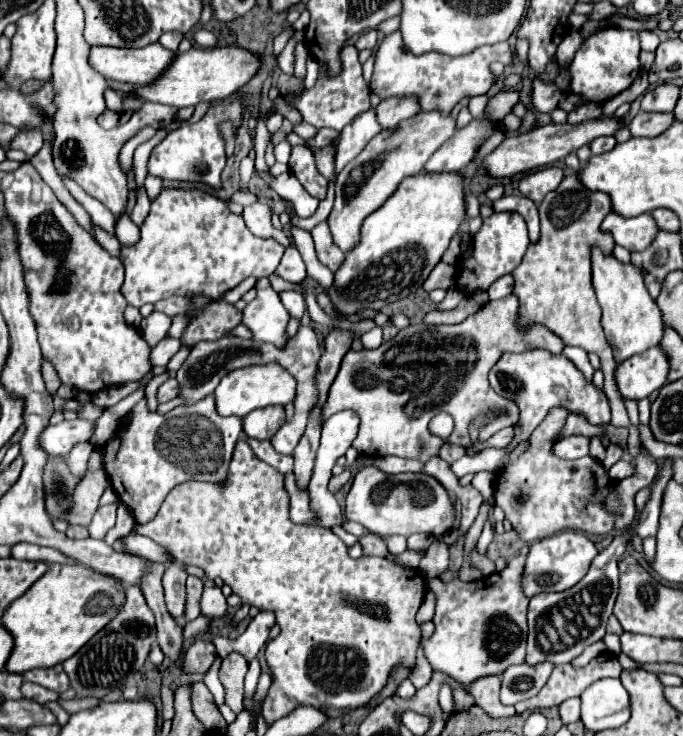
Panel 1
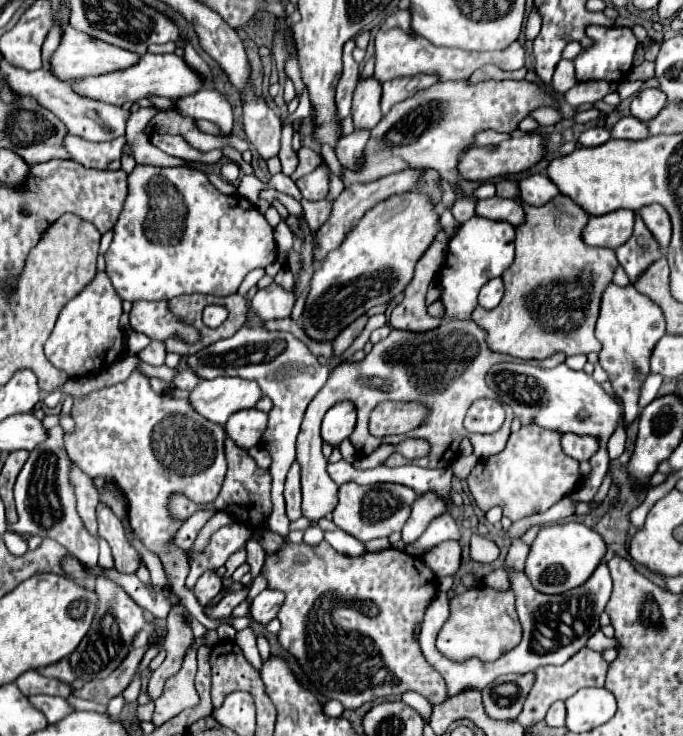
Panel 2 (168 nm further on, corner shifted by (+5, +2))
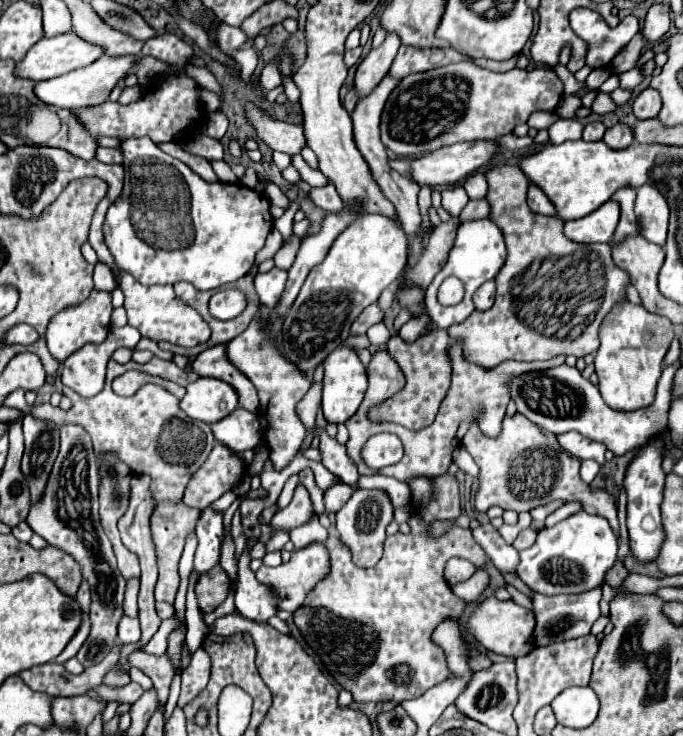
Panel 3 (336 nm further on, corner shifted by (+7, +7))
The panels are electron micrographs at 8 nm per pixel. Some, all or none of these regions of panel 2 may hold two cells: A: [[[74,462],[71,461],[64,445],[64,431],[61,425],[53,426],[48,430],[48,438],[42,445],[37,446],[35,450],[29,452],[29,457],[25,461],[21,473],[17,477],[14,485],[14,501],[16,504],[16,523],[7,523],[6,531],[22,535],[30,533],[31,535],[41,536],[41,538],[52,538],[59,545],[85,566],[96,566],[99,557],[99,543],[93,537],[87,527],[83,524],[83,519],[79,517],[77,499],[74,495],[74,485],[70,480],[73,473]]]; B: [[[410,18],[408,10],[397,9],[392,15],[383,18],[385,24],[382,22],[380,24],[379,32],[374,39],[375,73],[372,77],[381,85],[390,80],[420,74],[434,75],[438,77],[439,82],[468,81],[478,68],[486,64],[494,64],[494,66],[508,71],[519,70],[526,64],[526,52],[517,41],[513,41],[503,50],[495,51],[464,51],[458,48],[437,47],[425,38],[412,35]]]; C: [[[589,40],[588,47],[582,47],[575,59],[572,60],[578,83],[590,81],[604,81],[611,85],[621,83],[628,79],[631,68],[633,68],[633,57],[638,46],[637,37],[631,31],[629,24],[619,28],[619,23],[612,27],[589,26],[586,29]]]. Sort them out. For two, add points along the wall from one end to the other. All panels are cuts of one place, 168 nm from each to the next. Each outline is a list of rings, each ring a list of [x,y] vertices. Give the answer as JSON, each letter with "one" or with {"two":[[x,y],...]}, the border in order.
{"A":"one","B":"one","C":"one"}

